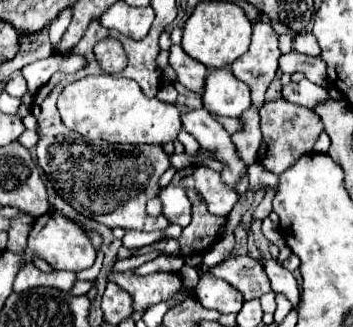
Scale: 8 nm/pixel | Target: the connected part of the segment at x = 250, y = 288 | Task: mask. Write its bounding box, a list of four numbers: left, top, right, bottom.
[211,255,271,299]

